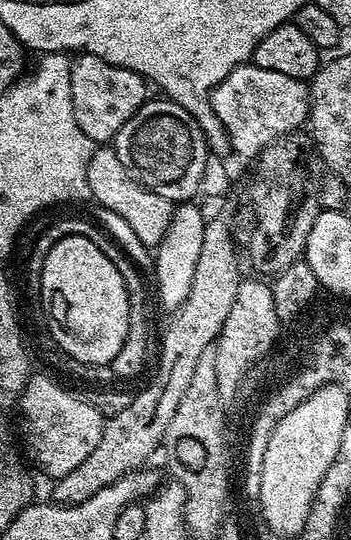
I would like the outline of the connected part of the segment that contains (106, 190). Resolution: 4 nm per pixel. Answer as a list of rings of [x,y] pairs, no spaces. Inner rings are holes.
[[[99,147],[89,159],[87,178],[91,188],[91,197],[103,209],[108,209],[115,217],[127,224],[127,229],[143,245],[157,247],[171,222],[173,203],[165,195],[149,191],[142,183],[131,176],[131,172],[117,159],[114,148]]]

